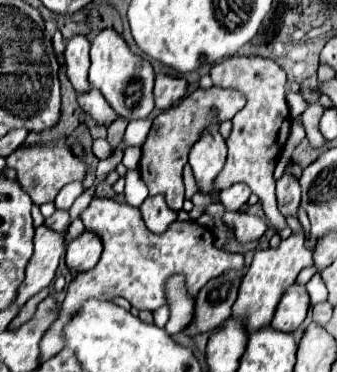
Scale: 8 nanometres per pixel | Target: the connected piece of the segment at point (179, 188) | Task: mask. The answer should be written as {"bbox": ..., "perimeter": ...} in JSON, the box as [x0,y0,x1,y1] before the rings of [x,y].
{"bbox":[139,87,245,211],"perimeter":[[[211,87],[207,91],[197,89],[179,105],[173,105],[171,109],[163,111],[153,119],[153,127],[147,135],[147,141],[143,145],[143,157],[139,163],[139,173],[145,185],[149,187],[149,195],[163,195],[165,203],[173,211],[181,211],[185,193],[183,193],[183,167],[187,165],[187,157],[191,147],[201,139],[201,133],[213,123],[213,109],[217,123],[229,121],[235,117],[237,111],[241,111],[245,105],[245,97],[235,89],[223,89],[223,87]]]}

